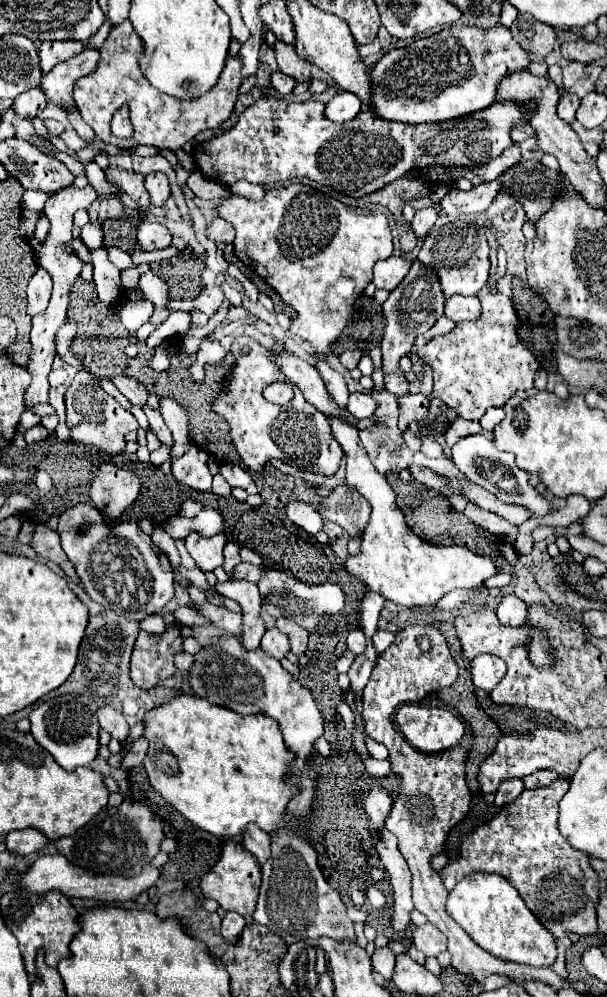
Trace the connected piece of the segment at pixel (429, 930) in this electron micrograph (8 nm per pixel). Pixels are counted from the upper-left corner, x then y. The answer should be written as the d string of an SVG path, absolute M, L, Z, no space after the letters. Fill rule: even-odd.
M432 923L416 927L414 935L412 935L412 943L426 957L436 957L438 953L446 951L446 937Z

